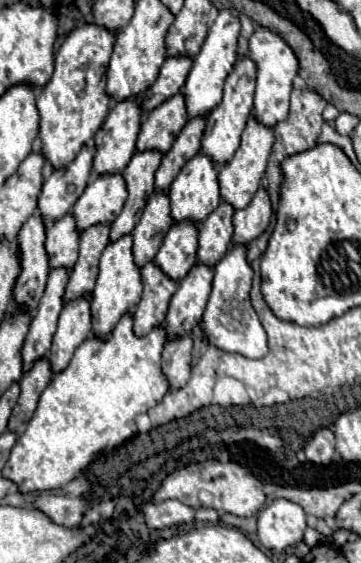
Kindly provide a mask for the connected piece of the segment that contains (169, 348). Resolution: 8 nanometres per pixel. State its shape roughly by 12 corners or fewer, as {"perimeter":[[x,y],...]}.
{"perimeter":[[189,335],[169,341],[161,371],[169,391],[189,379],[193,341]]}

